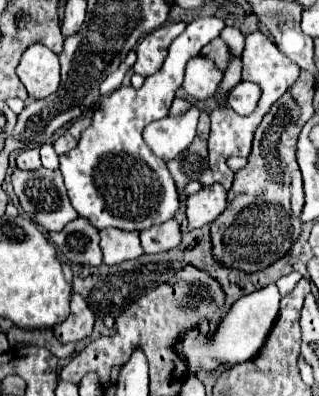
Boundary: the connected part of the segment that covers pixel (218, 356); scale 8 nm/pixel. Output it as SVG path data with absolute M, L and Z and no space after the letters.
M275 283L253 291L245 297L241 297L231 311L221 319L221 325L217 327L217 331L213 335L199 335L197 329L187 329L181 335L181 341L177 345L177 353L181 353L189 365L189 373L199 373L201 369L217 369L221 363L243 363L247 359L253 359L257 355L257 351L263 347L275 319L279 313L279 289Z

